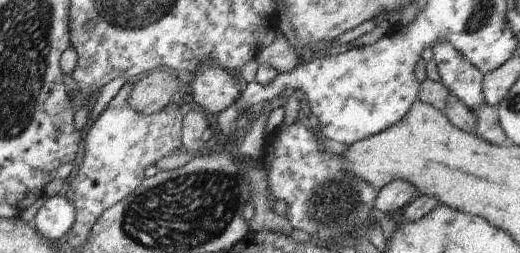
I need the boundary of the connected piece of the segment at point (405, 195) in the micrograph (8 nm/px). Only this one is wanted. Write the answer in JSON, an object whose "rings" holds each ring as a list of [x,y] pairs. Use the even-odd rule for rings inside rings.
{"rings":[[[396,179],[376,190],[374,208],[388,214],[408,204],[417,195],[416,187],[408,181]]]}

